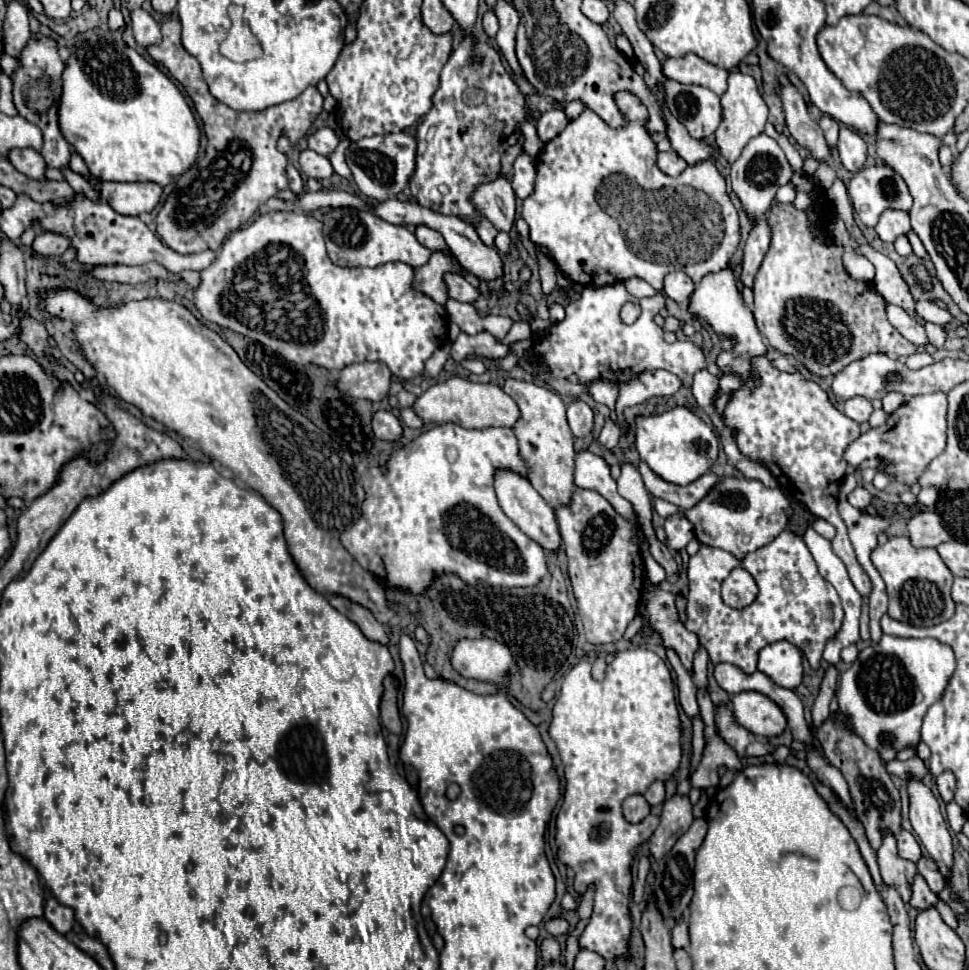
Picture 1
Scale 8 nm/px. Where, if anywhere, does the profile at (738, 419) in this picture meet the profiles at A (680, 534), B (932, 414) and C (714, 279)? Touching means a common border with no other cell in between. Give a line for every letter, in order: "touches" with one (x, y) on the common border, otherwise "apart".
A: apart
B: touches (844, 449)
C: touches (751, 367)

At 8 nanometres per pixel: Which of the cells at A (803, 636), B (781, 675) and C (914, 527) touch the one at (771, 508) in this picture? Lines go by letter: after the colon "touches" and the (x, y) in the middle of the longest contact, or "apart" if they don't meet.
A: touches (746, 553)
B: apart
C: apart

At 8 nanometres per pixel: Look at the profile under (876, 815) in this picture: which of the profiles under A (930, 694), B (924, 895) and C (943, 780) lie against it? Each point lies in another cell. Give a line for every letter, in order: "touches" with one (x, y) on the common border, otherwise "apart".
A: touches (862, 738)
B: apart
C: apart

